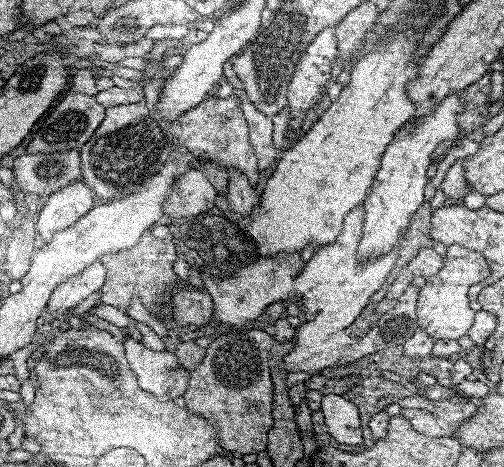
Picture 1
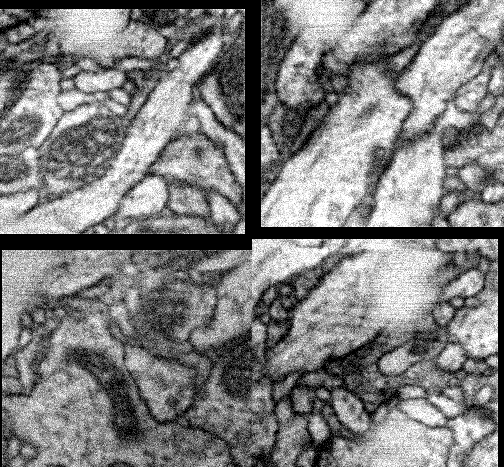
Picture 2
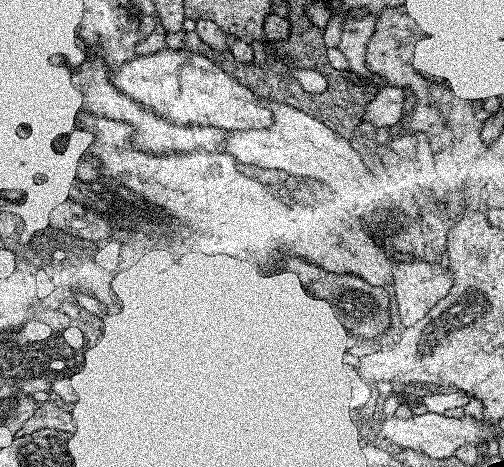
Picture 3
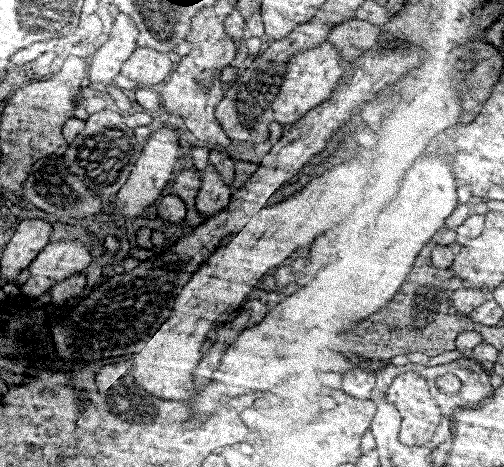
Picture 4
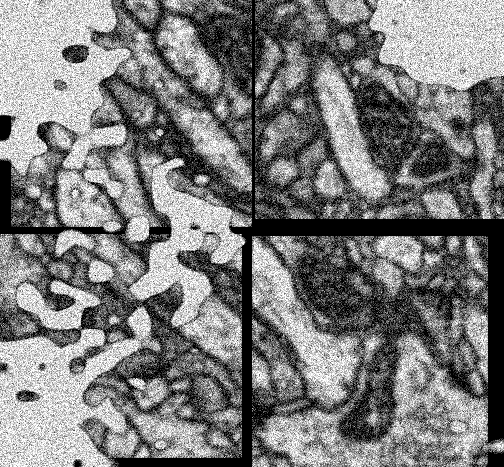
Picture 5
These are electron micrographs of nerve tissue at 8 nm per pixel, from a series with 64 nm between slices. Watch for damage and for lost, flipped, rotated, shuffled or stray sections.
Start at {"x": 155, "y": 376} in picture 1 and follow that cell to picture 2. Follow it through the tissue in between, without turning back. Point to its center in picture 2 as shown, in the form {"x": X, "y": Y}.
{"x": 168, "y": 389}

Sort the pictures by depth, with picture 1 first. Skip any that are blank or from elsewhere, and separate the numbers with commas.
1, 2, 3, 5, 4

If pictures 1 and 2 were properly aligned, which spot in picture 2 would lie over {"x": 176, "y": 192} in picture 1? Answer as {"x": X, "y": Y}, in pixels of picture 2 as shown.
{"x": 125, "y": 195}

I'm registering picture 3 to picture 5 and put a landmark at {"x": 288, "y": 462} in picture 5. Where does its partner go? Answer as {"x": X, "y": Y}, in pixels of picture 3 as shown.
{"x": 499, "y": 225}

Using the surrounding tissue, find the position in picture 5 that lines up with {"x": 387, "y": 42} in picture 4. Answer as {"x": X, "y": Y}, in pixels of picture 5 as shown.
{"x": 130, "y": 41}

